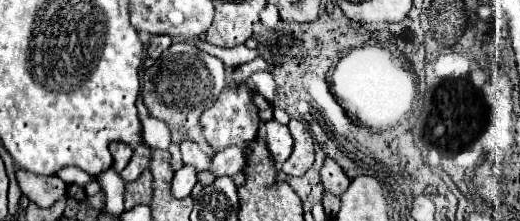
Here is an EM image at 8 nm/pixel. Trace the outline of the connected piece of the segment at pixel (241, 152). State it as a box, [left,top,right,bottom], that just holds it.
[211,147,247,177]

